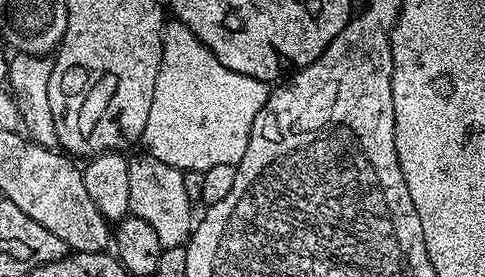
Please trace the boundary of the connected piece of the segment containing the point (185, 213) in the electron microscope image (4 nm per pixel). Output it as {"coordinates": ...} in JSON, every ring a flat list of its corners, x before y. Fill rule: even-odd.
{"coordinates":[[150,154,142,155,136,160,132,159,128,166,130,215,149,222,164,249,184,247,191,239,193,231,193,203,185,194,182,171,153,158]]}

